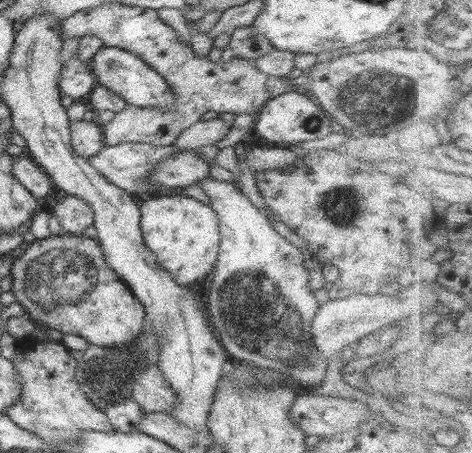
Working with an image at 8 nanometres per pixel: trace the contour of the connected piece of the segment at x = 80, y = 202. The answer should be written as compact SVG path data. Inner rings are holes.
M70 195L58 201L52 214L59 219L62 233L76 236L83 235L86 227L93 225L95 218L94 210L86 200Z

